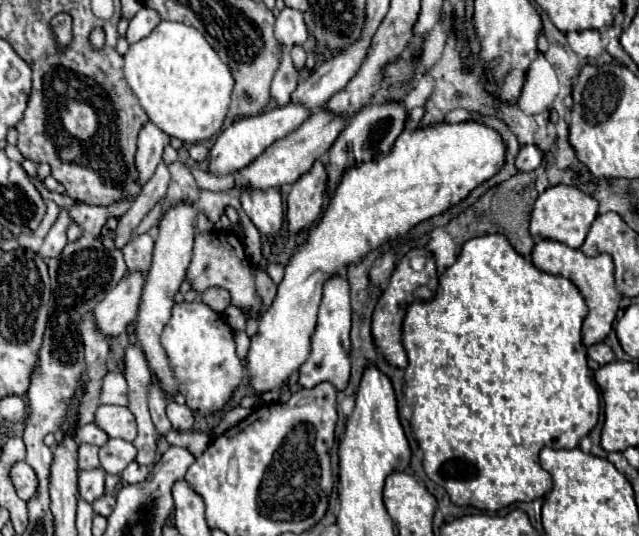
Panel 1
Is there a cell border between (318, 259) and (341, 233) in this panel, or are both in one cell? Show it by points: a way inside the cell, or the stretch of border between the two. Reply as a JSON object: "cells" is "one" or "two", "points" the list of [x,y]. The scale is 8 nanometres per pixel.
{"cells":"one","points":[[335,251]]}

